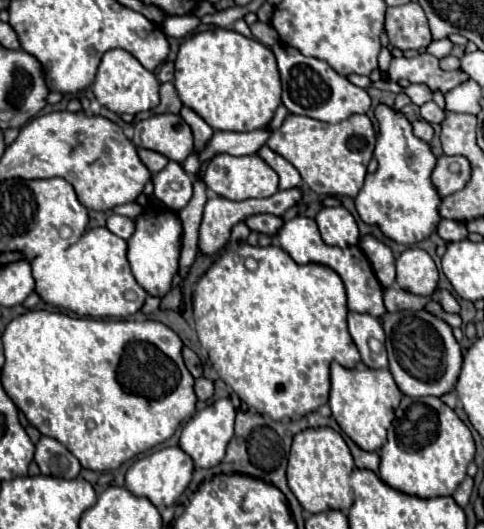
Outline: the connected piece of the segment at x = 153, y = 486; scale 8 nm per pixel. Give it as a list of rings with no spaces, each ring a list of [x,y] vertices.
[[[169,446],[169,448],[161,448],[157,452],[151,452],[151,454],[139,458],[127,470],[125,486],[135,496],[149,498],[157,508],[159,506],[171,506],[183,494],[183,490],[189,486],[193,470],[195,470],[195,466],[191,462],[191,456],[185,454],[183,450],[179,450],[179,446]]]

